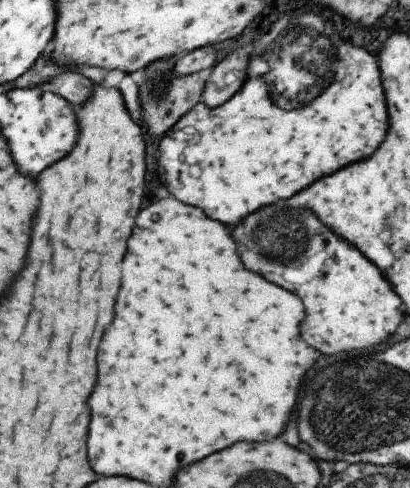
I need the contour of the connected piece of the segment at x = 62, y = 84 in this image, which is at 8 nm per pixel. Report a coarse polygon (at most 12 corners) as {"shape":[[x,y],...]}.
{"shape":[[77,72],[49,78],[49,90],[77,106],[91,82]]}

